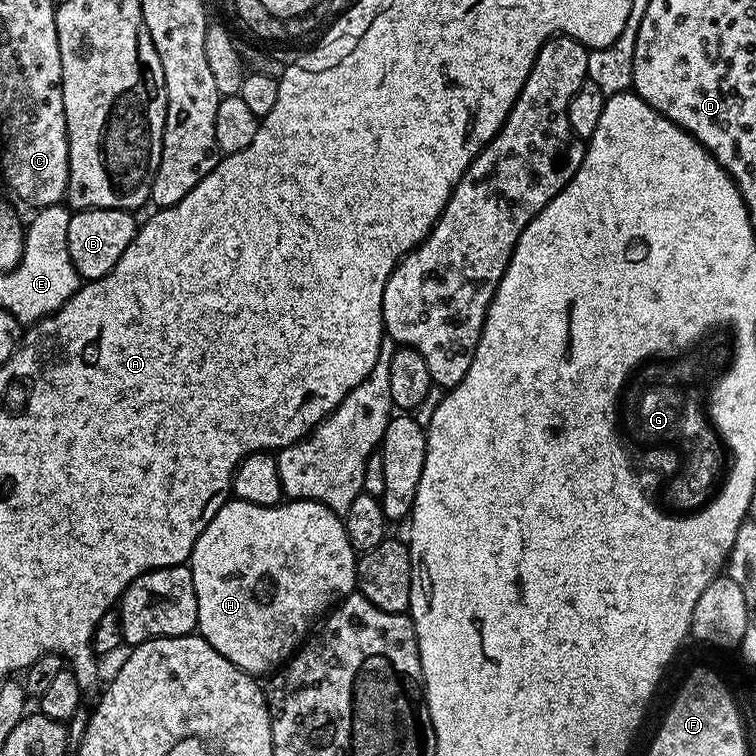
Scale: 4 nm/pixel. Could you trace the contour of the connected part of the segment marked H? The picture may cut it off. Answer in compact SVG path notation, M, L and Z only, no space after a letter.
M230 498L224 503L222 510L218 510L218 514L214 514L214 518L210 518L210 526L206 526L206 530L202 530L202 534L192 551L190 567L194 578L194 594L198 594L199 635L203 636L206 642L210 642L210 646L214 646L214 650L218 650L218 654L222 654L243 672L256 678L260 678L263 672L269 671L268 673L271 673L273 670L279 669L303 645L306 637L313 631L314 625L325 613L335 608L351 592L357 591L357 559L358 554L350 546L350 538L344 529L343 519L318 502L313 500L288 500L274 506L258 506L254 502Z

